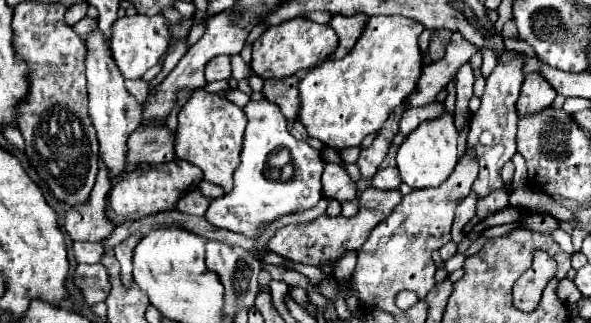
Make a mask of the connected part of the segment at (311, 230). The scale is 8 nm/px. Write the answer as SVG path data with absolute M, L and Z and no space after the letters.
M368 187L368 189L362 191L358 201L360 201L360 211L352 219L346 219L342 215L340 217L320 215L316 221L306 223L306 225L286 225L286 227L282 227L272 237L270 251L278 253L284 259L298 261L298 263L312 263L312 265L330 263L330 265L336 265L336 261L346 251L356 251L364 245L370 231L394 211L394 207L402 201L402 195L396 189L394 191L378 191L374 187Z

